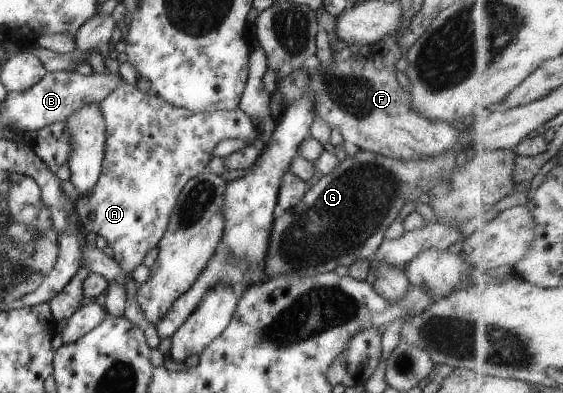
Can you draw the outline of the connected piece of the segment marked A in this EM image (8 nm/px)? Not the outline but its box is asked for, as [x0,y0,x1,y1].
[74,83,258,276]

